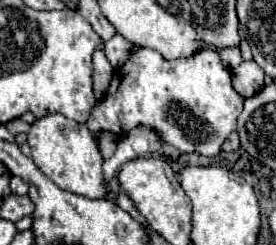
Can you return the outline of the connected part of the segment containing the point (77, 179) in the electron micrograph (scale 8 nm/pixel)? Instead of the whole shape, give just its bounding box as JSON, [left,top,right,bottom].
[27,113,107,199]

